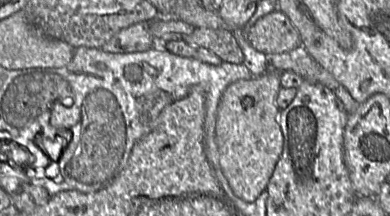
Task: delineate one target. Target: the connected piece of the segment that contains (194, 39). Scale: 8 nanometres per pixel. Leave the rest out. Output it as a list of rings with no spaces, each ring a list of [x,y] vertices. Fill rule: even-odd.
[[[195,28],[182,39],[192,46],[211,50],[223,62],[243,64],[244,54],[237,39],[237,33],[229,29]]]

